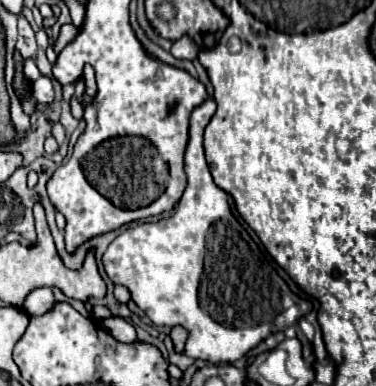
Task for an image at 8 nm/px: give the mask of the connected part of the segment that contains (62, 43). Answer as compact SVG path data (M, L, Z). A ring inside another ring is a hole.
M72 23L62 25L62 27L60 27L60 35L58 35L56 43L54 43L54 51L58 53L60 49L64 49L64 47L66 47L74 37L76 37L76 33L78 33L78 29L76 29Z

